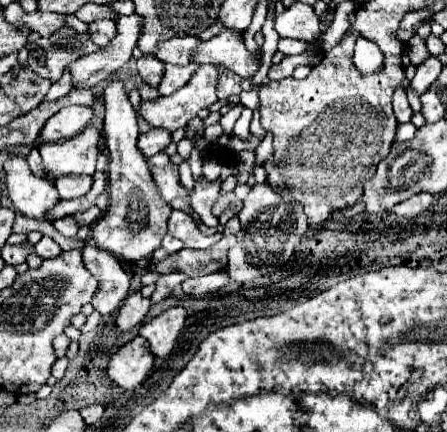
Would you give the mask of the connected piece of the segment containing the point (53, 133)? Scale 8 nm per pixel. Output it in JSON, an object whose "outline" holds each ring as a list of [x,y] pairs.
{"outline":[[[67,106],[61,108],[51,120],[45,122],[37,140],[31,148],[39,148],[47,142],[61,142],[79,134],[93,118],[93,110],[89,106]]]}

